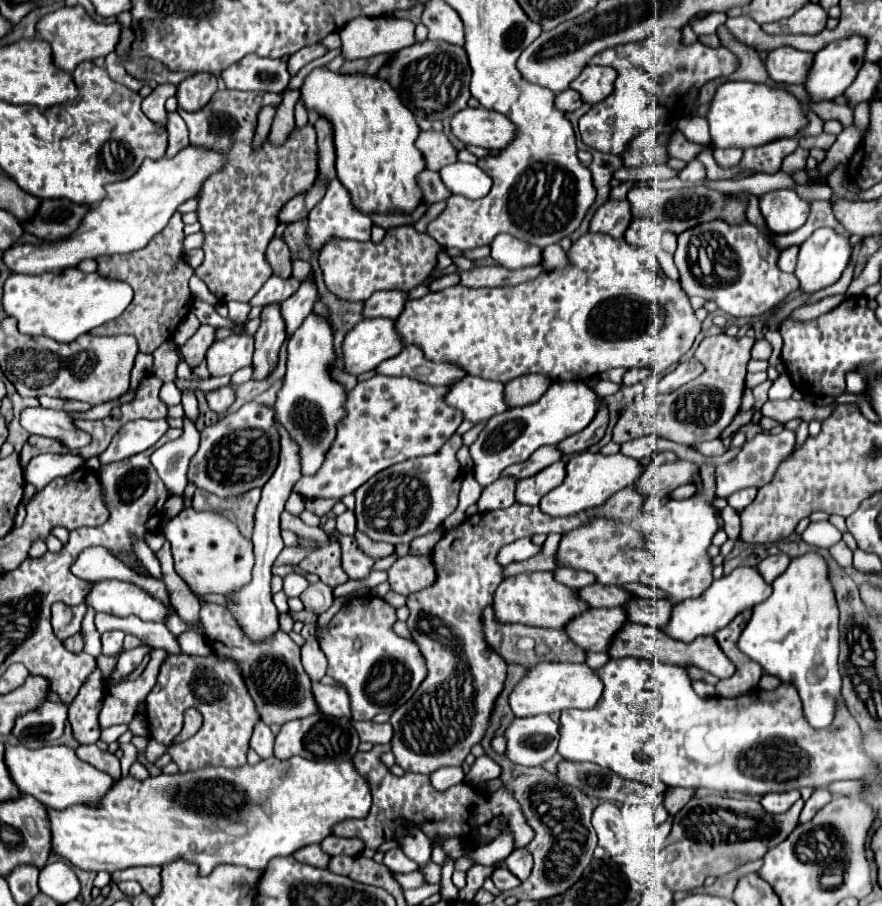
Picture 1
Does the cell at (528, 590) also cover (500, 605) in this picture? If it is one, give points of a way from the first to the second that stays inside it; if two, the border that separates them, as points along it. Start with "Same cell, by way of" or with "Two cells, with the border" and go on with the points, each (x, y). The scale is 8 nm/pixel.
Same cell, by way of (521, 586)

